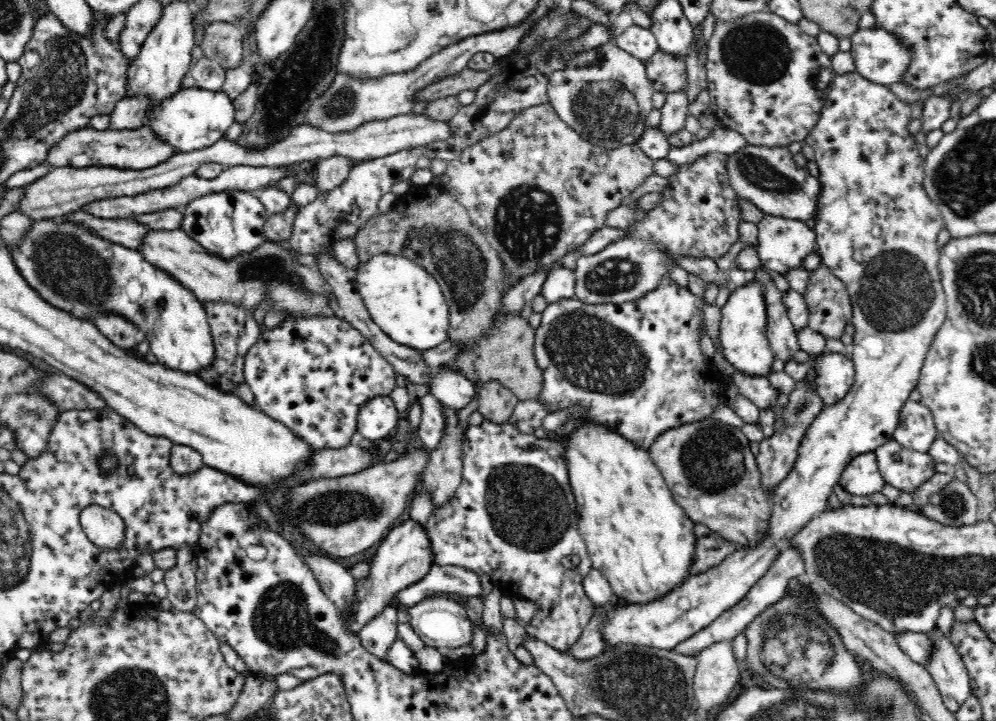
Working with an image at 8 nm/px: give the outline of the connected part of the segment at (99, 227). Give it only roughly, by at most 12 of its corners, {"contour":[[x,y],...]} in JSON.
{"contour":[[72,212],[70,218],[110,241],[142,248],[150,225],[134,219],[104,220]]}

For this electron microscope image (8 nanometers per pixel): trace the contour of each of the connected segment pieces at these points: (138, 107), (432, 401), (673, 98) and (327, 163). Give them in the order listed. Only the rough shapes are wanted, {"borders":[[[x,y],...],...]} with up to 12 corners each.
{"borders":[[[126,95],[109,115],[108,129],[138,129],[150,97]],[[430,392],[419,398],[418,436],[436,446],[446,426],[442,404]],[[686,93],[665,94],[660,128],[674,136],[686,128]],[[343,156],[320,159],[315,187],[343,186],[354,164]]]}

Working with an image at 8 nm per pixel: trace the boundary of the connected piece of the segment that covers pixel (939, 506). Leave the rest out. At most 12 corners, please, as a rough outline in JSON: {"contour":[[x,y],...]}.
{"contour":[[952,472],[920,512],[946,526],[978,523],[976,497]]}

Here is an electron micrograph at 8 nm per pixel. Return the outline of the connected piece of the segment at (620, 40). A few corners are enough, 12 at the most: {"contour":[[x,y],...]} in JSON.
{"contour":[[626,28],[616,45],[643,61],[659,50],[654,33]]}

